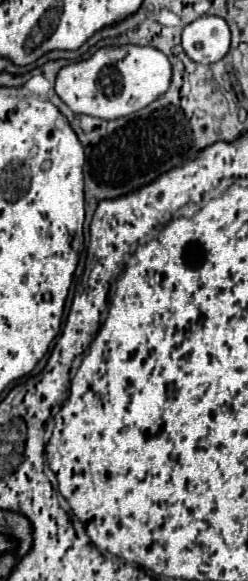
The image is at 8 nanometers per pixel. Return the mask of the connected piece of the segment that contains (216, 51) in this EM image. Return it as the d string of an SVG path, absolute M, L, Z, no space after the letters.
M200 16L182 30L182 48L194 62L212 64L230 48L230 30L220 16Z

